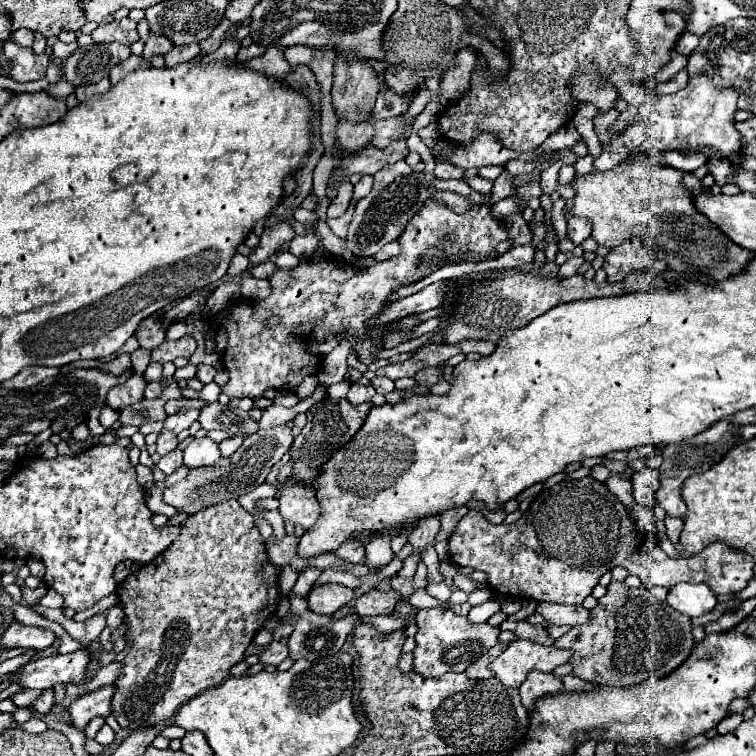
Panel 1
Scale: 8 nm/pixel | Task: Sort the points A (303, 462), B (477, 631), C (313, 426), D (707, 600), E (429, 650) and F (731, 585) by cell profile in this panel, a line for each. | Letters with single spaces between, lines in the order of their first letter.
A C
B E
D
F

